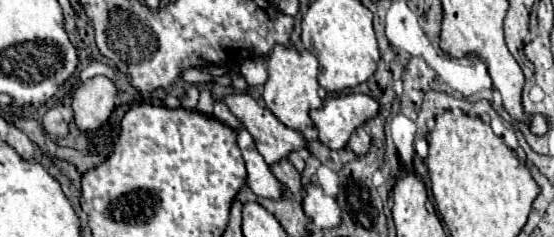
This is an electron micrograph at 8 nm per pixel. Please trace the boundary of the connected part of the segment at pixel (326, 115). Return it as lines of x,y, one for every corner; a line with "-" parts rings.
341,94
323,100
323,106
311,110
309,116
319,132
319,142
331,150
347,146
357,126
379,112
379,104
365,94

